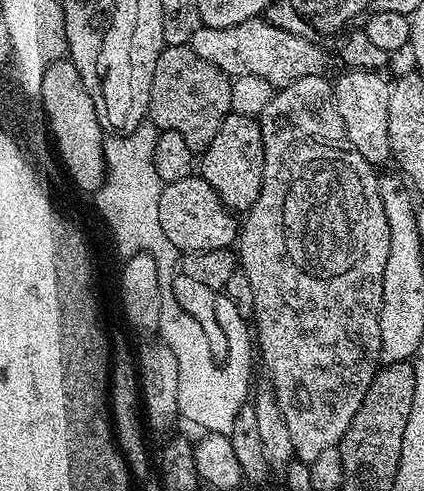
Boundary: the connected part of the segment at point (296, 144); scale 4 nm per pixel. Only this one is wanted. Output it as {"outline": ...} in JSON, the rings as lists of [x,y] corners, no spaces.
{"outline":[[[323,75],[301,77],[286,87],[272,94],[269,105],[265,105],[263,114],[258,116],[261,137],[263,138],[263,180],[259,196],[250,211],[246,212],[237,236],[237,263],[249,277],[249,285],[253,289],[253,301],[250,310],[255,311],[255,327],[253,335],[257,340],[257,355],[263,358],[263,367],[267,370],[269,385],[275,391],[277,401],[281,405],[281,413],[289,425],[289,437],[293,437],[295,458],[312,465],[326,453],[342,443],[343,434],[349,429],[357,409],[361,409],[361,401],[365,401],[365,393],[369,393],[369,385],[376,371],[381,366],[379,350],[381,349],[381,329],[379,328],[379,306],[383,300],[383,278],[385,277],[385,261],[389,261],[389,227],[385,221],[385,211],[379,196],[377,171],[372,164],[357,153],[347,140],[347,130],[343,127],[341,117],[335,108],[335,93],[332,80]]]}

